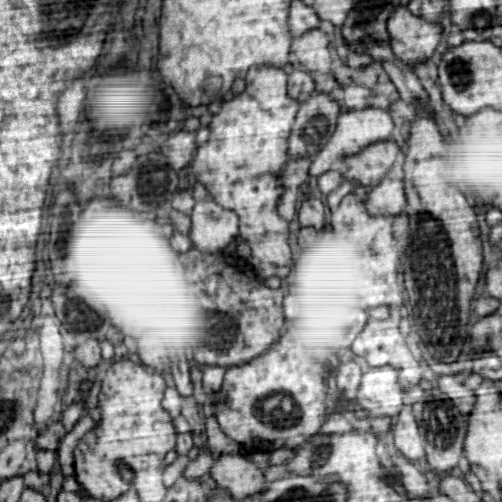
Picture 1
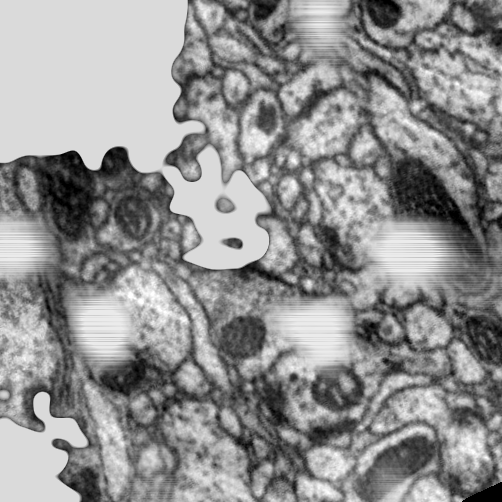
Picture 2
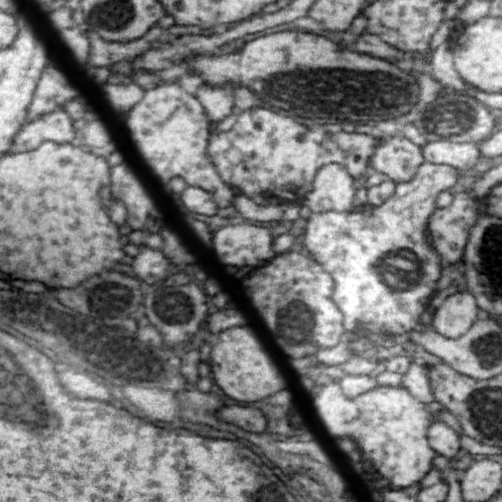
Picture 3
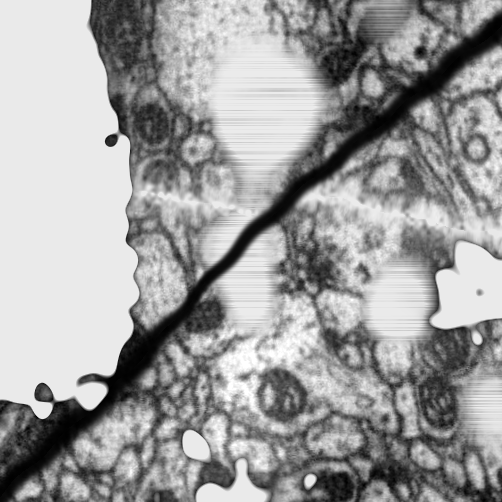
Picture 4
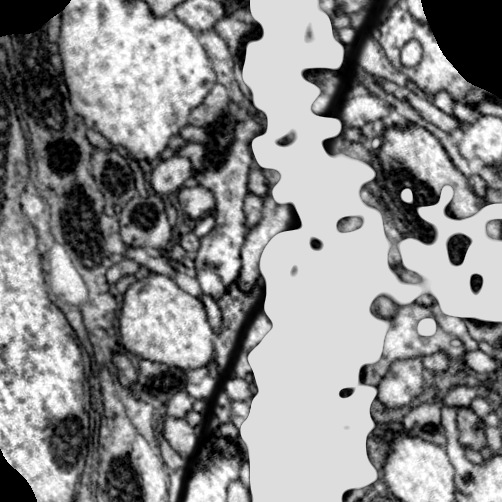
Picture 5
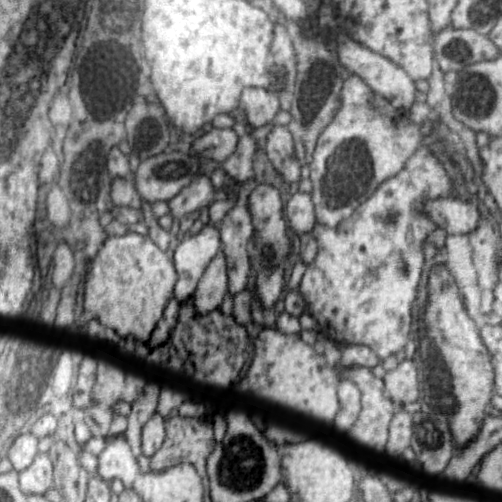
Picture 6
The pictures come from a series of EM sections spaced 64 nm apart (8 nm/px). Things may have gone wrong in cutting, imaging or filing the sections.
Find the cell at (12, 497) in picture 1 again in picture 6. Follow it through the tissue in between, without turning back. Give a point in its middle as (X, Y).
(24, 449)

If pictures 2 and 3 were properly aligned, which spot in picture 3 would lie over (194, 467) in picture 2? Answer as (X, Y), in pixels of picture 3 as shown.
(371, 438)

